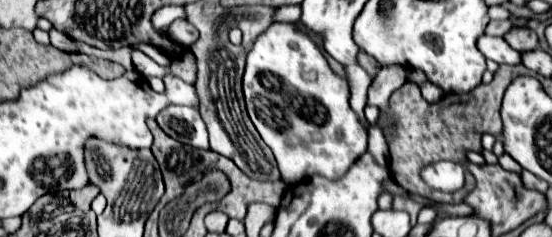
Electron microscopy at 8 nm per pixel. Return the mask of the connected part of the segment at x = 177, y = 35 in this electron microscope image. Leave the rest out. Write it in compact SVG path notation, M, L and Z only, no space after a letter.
M173 21L169 25L169 31L171 31L171 37L183 47L191 47L199 37L199 31L189 21Z

